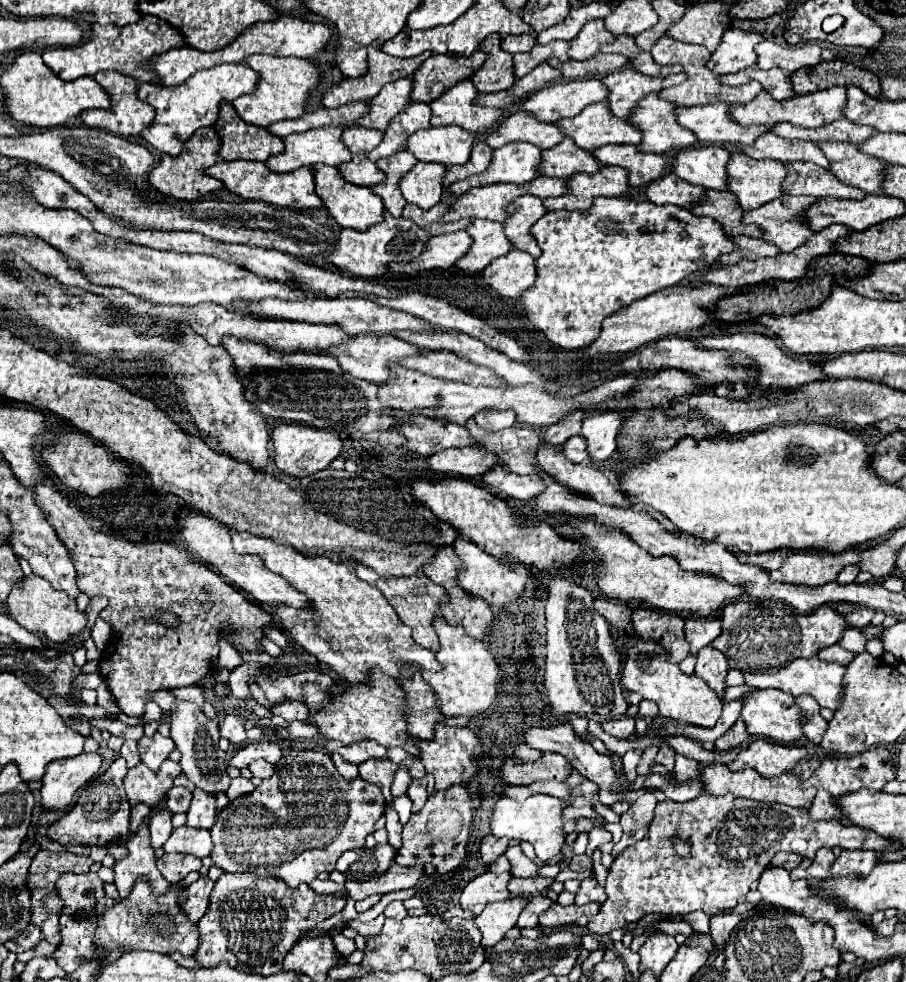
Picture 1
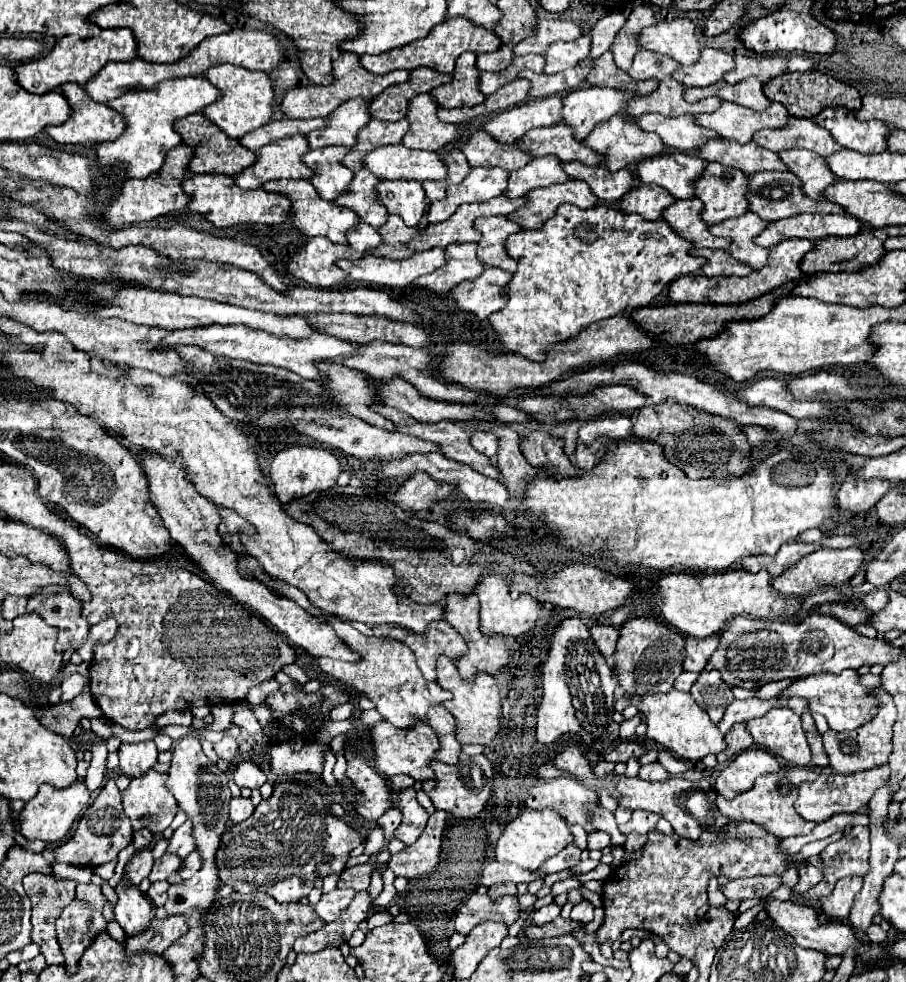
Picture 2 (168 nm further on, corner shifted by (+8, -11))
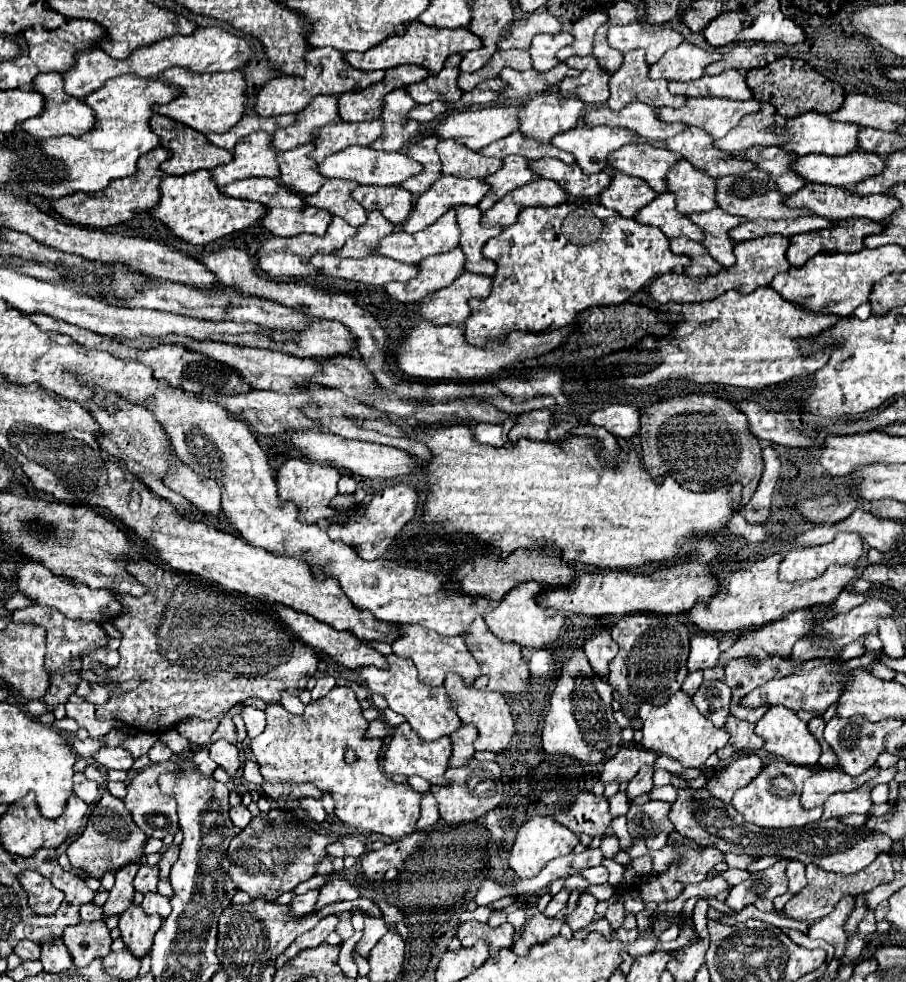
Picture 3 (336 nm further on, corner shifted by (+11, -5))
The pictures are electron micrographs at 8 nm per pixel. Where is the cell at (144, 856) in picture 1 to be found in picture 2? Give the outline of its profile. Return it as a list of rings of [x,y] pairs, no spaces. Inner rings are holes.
[[[122,877],[118,887],[114,889],[118,895],[118,903],[114,907],[114,917],[126,935],[136,935],[150,925],[154,919],[154,905],[148,901],[148,895],[140,891],[138,885],[128,885],[128,879]]]

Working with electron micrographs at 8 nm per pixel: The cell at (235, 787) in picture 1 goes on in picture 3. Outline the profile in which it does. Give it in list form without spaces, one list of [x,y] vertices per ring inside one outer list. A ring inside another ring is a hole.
[[[237,805],[237,807],[233,807],[229,813],[231,813],[233,825],[239,827],[239,829],[245,829],[245,827],[251,823],[251,819],[253,819],[253,815],[249,813],[249,809],[247,809],[245,805]]]

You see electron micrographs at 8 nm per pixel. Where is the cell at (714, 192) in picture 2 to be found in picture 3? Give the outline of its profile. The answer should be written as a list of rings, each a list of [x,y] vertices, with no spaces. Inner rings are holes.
[[[681,159],[665,175],[667,191],[675,195],[675,209],[683,215],[715,209],[715,181]]]

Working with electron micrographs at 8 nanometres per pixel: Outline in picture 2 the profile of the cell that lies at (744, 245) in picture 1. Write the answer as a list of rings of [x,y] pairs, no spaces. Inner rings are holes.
[[[692,249],[690,253],[700,255],[706,259],[702,267],[703,274],[707,277],[718,276],[746,276],[752,269],[742,261],[736,261],[726,249]]]

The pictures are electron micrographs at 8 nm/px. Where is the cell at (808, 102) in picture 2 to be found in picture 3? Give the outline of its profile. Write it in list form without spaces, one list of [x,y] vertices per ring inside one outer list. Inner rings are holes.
[[[779,57],[761,69],[749,71],[745,75],[745,81],[747,81],[747,87],[751,89],[751,93],[755,95],[753,99],[769,101],[781,117],[797,117],[807,111],[829,115],[829,113],[837,111],[845,99],[841,85],[825,79],[823,75],[819,75],[817,71],[807,67],[805,61],[791,59],[791,57]]]

